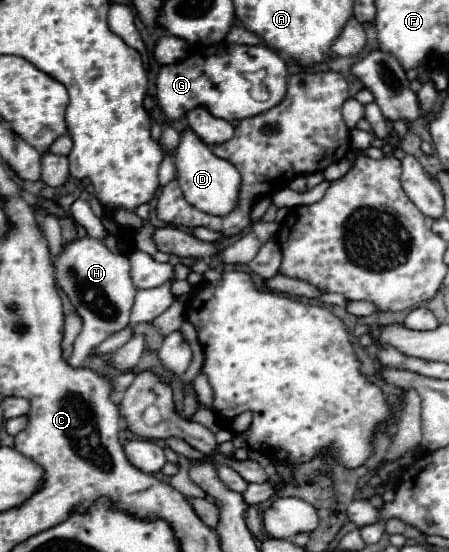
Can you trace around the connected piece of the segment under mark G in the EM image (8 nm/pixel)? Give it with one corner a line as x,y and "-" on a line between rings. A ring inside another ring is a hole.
220,43
200,53
194,53
180,63
164,65
156,77
156,99
158,99
158,107
170,121
178,121
184,113
196,107
206,107
210,115
226,121
240,121
264,113
272,109
276,103
280,103
280,99
284,99
286,81
288,81
288,71
284,61
278,57
278,53
274,53
266,45
-
258,69
266,69
264,85
270,93
268,101
262,103
250,97
250,91
244,89
246,85
238,85
238,75
244,75
246,71
258,71

